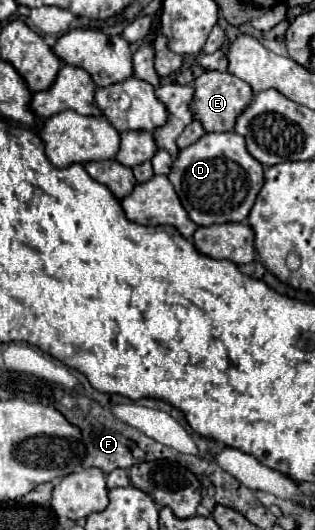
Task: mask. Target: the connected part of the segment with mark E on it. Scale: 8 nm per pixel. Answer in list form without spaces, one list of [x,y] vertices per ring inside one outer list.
[[[209,70],[209,72],[203,72],[195,80],[195,100],[193,100],[191,108],[193,108],[195,118],[201,120],[201,124],[205,124],[207,132],[229,132],[235,128],[237,118],[249,106],[253,96],[255,94],[253,94],[251,86],[247,82],[239,80],[237,76],[233,76],[231,72]]]

